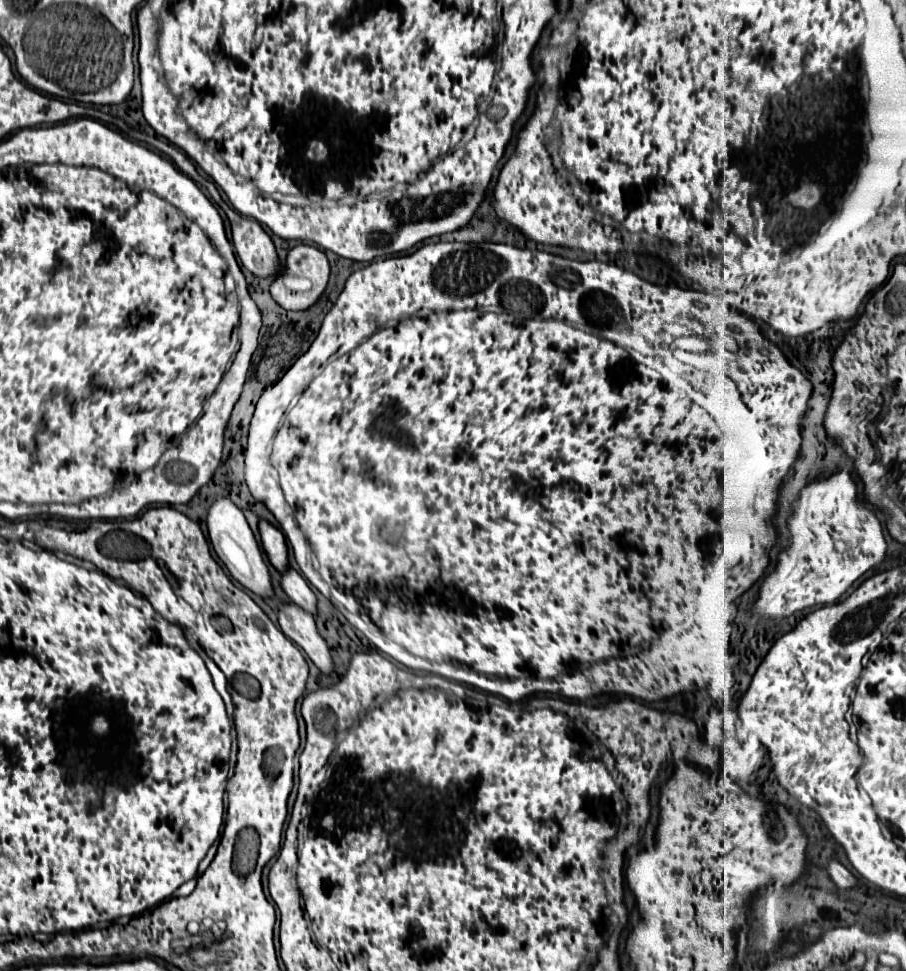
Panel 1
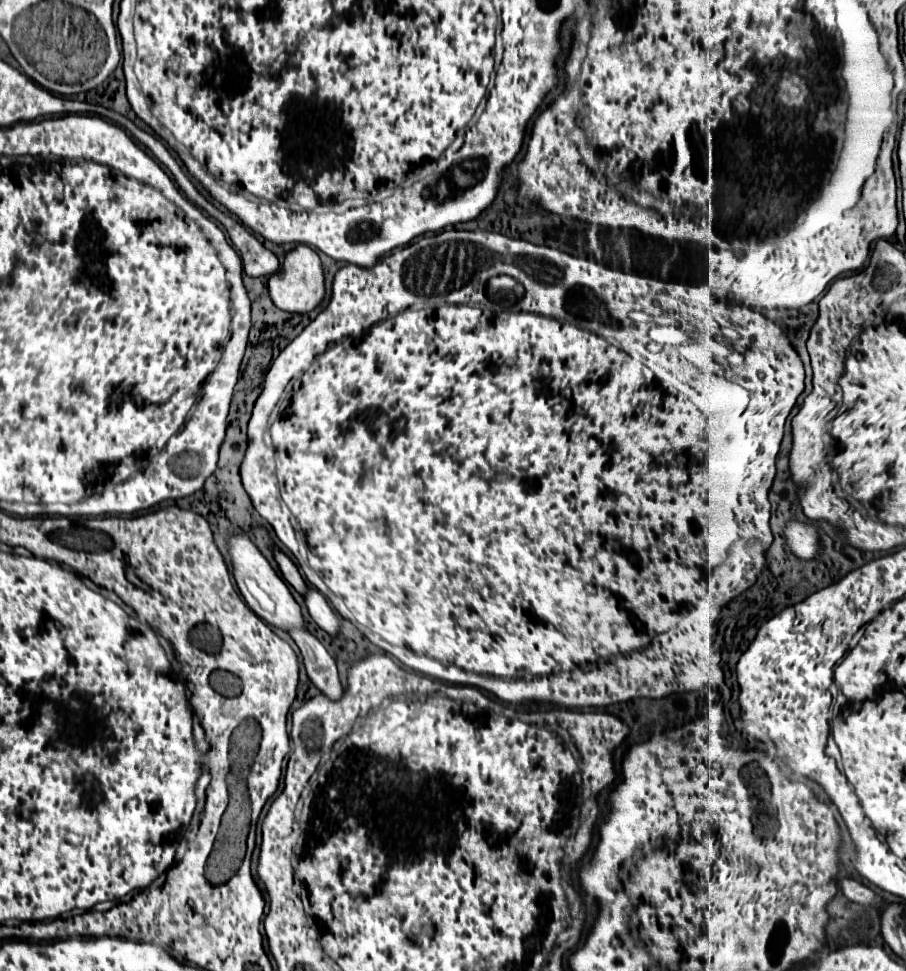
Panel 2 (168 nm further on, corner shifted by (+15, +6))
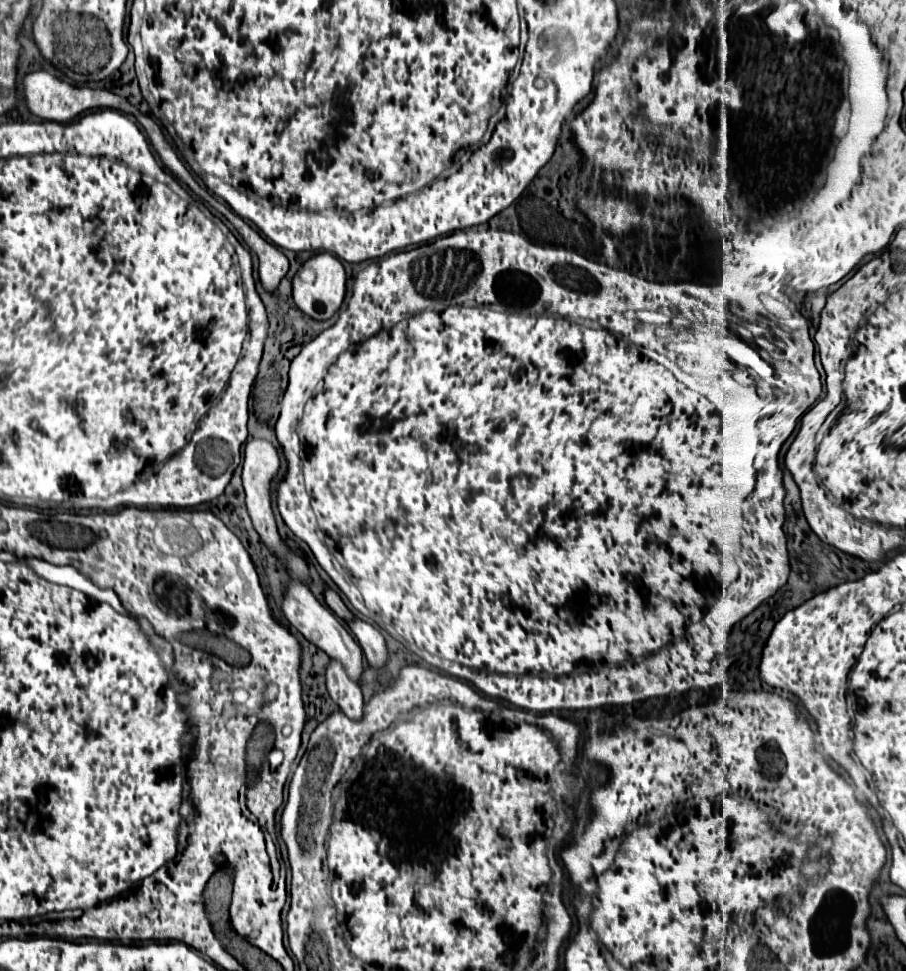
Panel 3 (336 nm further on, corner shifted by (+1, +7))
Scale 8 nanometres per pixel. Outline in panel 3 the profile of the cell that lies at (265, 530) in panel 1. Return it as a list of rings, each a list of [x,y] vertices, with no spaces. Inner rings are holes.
[[[324,585],[324,599],[326,599],[326,605],[328,605],[340,619],[348,621],[350,617],[354,617],[354,615],[348,611],[348,607],[342,603],[342,599],[338,597],[338,593],[332,591],[332,589],[326,587],[326,585]]]

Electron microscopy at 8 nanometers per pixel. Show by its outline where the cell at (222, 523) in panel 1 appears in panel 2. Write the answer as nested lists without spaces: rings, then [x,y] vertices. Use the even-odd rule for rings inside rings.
[[[232,534],[228,538],[228,548],[234,560],[234,578],[236,584],[246,600],[246,604],[268,624],[288,632],[288,630],[306,630],[308,624],[302,614],[302,606],[292,596],[288,584],[276,574],[276,570],[270,566],[270,562],[260,554],[260,550],[250,542],[248,536],[236,536]]]

